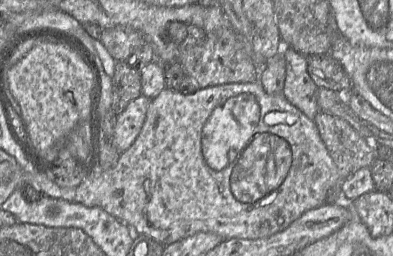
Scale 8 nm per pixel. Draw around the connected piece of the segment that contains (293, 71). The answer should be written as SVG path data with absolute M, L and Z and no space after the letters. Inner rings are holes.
M288 46L283 47L280 53L286 61L286 79L282 93L292 105L314 120L320 111L317 102L318 87L308 72L307 57Z

